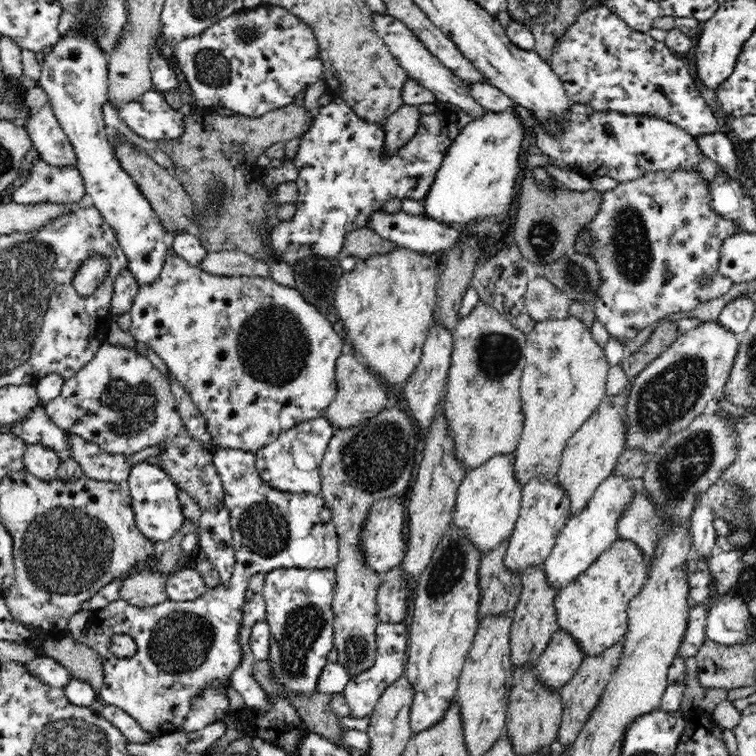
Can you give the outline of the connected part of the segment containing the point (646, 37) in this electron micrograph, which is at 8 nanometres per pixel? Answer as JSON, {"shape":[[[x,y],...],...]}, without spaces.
{"shape":[[[598,5],[595,8],[580,13],[578,15],[578,20],[574,20],[572,24],[565,29],[564,36],[560,36],[560,40],[556,40],[556,44],[554,44],[554,48],[552,48],[552,58],[550,58],[548,62],[554,69],[556,75],[558,75],[558,78],[562,81],[562,85],[564,85],[569,101],[572,103],[581,102],[584,105],[593,106],[596,110],[615,110],[620,113],[654,114],[656,117],[663,117],[664,120],[679,125],[680,128],[683,128],[688,134],[691,134],[695,138],[700,135],[710,135],[714,131],[719,130],[714,111],[706,103],[706,100],[700,94],[700,91],[698,91],[696,81],[694,81],[694,78],[690,75],[690,70],[688,70],[685,57],[672,52],[664,41],[655,40],[650,37],[649,33],[647,34],[632,30],[632,28],[628,26],[628,23],[625,23],[624,20],[618,17],[618,15],[612,14],[612,11],[608,10],[606,5]]]}

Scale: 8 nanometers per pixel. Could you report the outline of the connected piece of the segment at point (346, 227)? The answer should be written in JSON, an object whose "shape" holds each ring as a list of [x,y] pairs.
{"shape":[[[334,96],[327,106],[321,106],[311,126],[298,138],[299,148],[293,158],[298,172],[295,181],[299,190],[294,202],[296,212],[290,220],[279,221],[269,234],[275,258],[286,261],[291,267],[306,256],[340,258],[345,234],[364,226],[365,218],[374,209],[382,209],[382,205],[392,199],[426,198],[455,136],[460,131],[453,115],[437,111],[422,115],[416,134],[408,144],[404,144],[393,153],[388,153],[379,128],[371,121],[362,120],[340,96]]]}

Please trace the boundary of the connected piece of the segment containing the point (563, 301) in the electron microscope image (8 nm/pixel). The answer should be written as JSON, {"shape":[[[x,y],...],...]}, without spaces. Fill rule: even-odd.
{"shape":[[[544,273],[528,281],[525,313],[536,323],[546,320],[565,320],[572,301]]]}

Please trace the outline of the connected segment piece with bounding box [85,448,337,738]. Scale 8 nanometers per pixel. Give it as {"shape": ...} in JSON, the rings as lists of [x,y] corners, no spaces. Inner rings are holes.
{"shape":[[[215,449],[213,466],[224,485],[224,501],[229,510],[235,564],[232,576],[226,584],[208,589],[196,600],[162,604],[140,608],[128,604],[124,599],[110,602],[106,608],[91,611],[86,622],[86,644],[92,647],[102,659],[104,686],[98,690],[98,698],[106,704],[118,707],[129,714],[152,737],[173,733],[179,729],[196,696],[200,696],[208,686],[217,690],[227,690],[232,672],[242,662],[242,647],[238,643],[241,613],[246,600],[244,593],[249,589],[249,578],[259,572],[270,572],[274,568],[333,569],[337,562],[337,534],[330,510],[324,497],[320,495],[287,494],[273,490],[257,474],[256,455],[235,449]],[[114,634],[127,634],[136,643],[137,651],[130,657],[116,657],[107,650],[107,642]]]}

